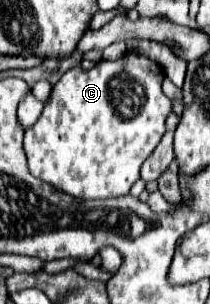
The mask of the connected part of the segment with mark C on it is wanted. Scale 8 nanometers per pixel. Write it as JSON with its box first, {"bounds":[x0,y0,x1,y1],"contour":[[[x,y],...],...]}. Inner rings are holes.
{"bounds":[23,52,171,200],"contour":[[[127,52],[125,56],[117,58],[117,60],[101,60],[97,62],[91,70],[83,72],[79,66],[77,68],[71,68],[67,70],[51,88],[51,94],[47,98],[47,102],[43,104],[43,112],[39,116],[39,120],[29,126],[25,130],[25,138],[23,138],[23,150],[25,150],[25,156],[27,156],[27,166],[29,166],[29,172],[43,180],[43,182],[49,182],[51,186],[55,186],[57,190],[63,190],[65,194],[71,194],[75,198],[81,198],[81,200],[97,200],[97,198],[117,198],[117,196],[125,196],[129,194],[131,186],[135,184],[135,180],[139,178],[139,168],[141,164],[147,160],[147,156],[153,152],[153,148],[159,144],[161,136],[165,134],[165,118],[171,114],[171,100],[163,94],[161,90],[161,82],[165,80],[165,72],[159,64],[155,64],[153,60],[145,58],[145,56],[139,56],[139,54],[133,54],[133,52]]]}

